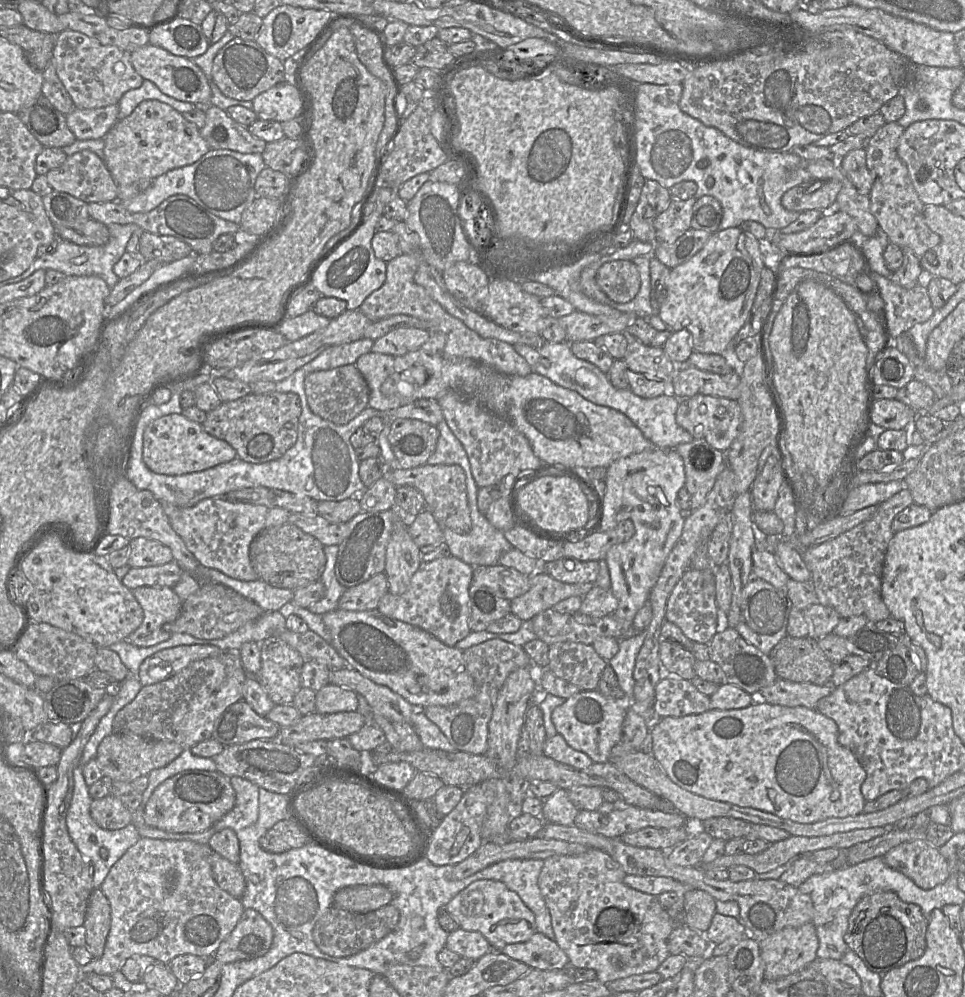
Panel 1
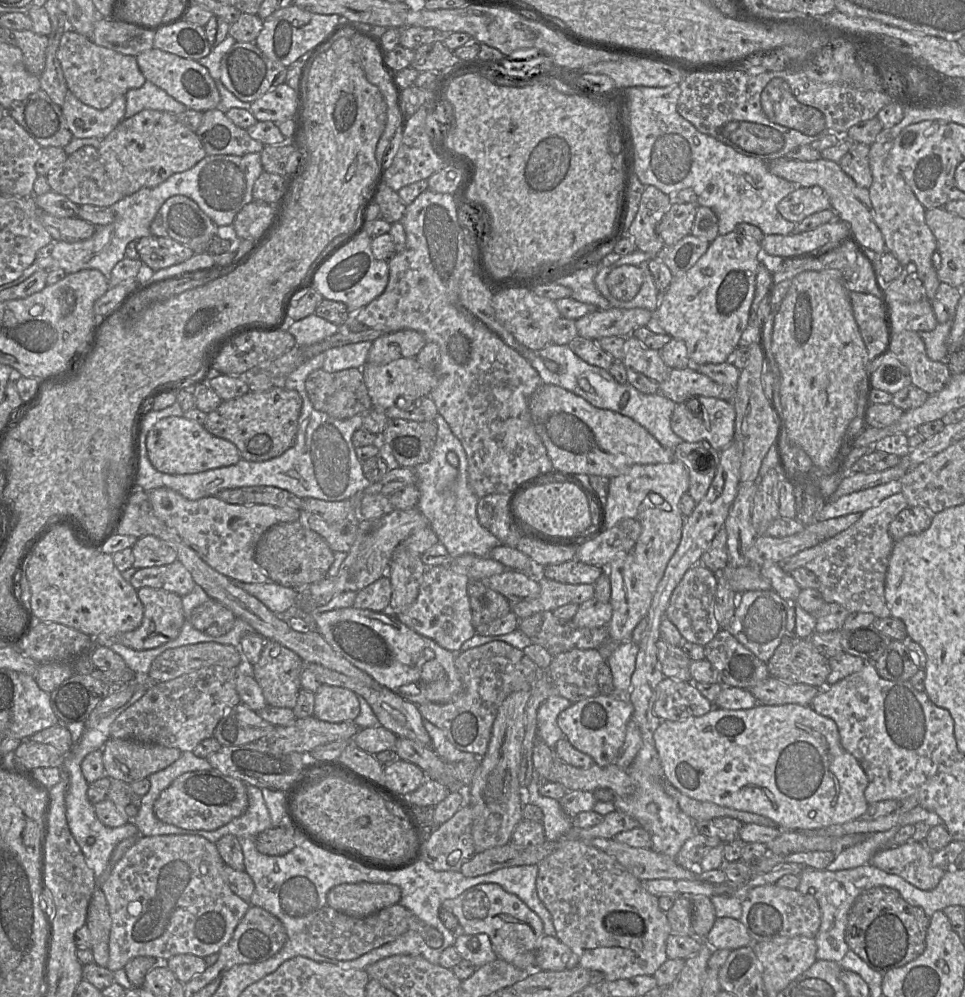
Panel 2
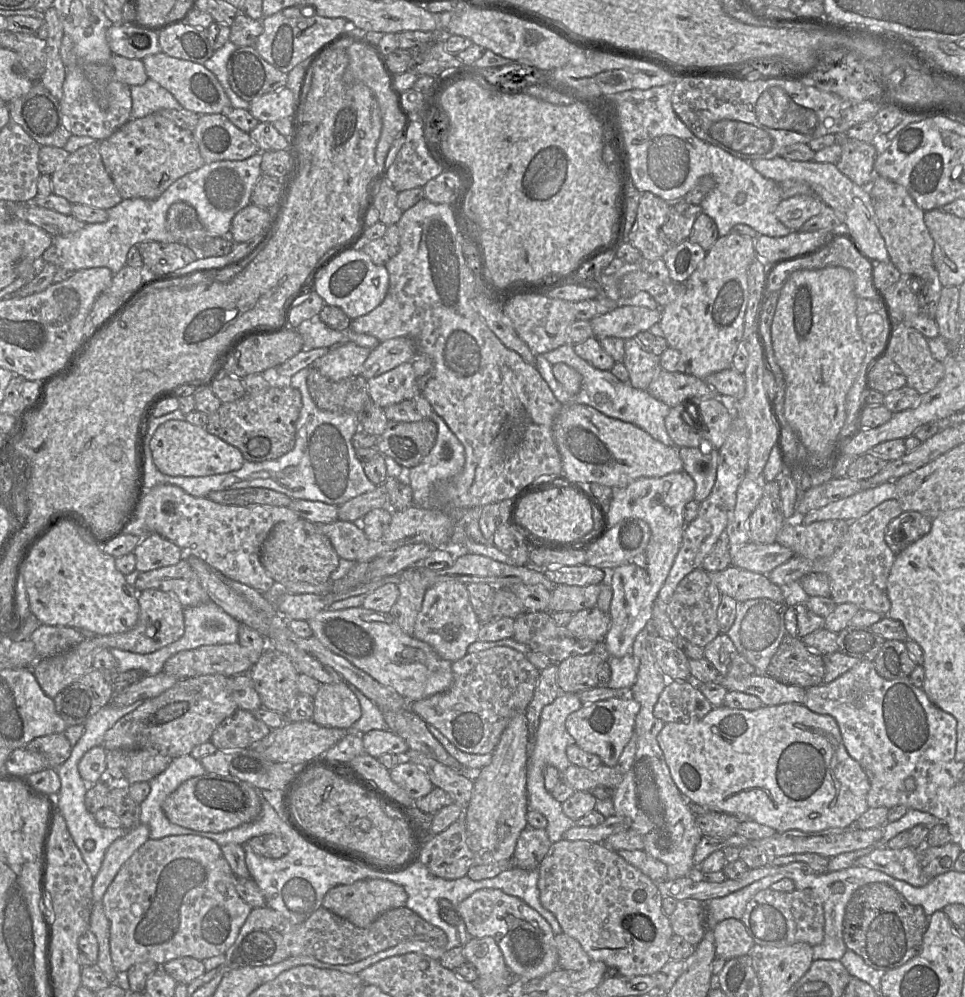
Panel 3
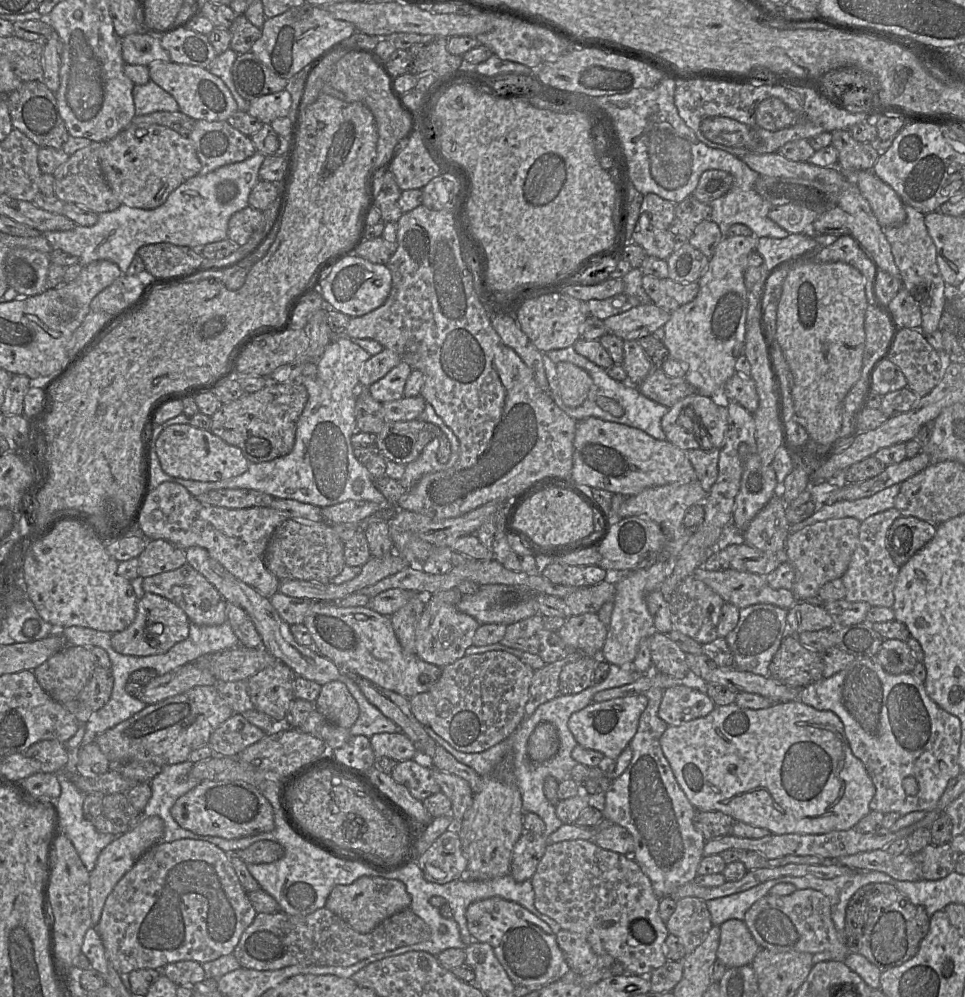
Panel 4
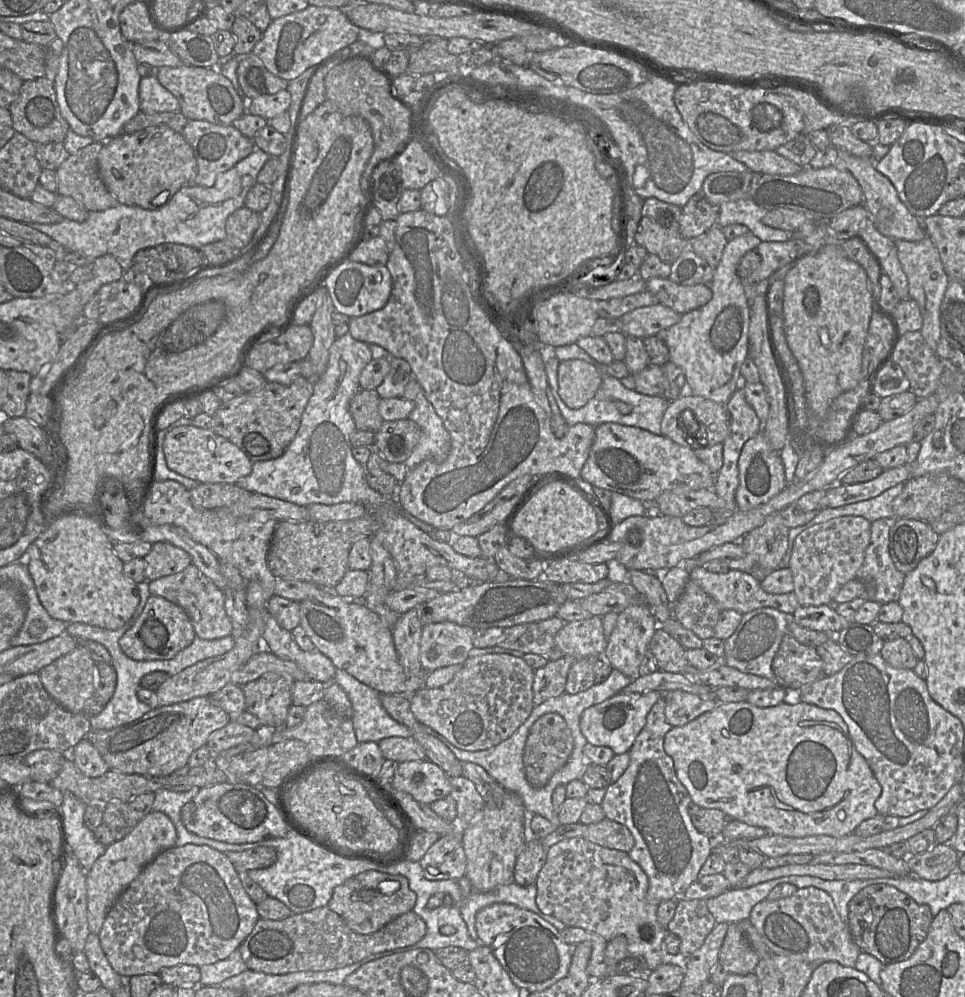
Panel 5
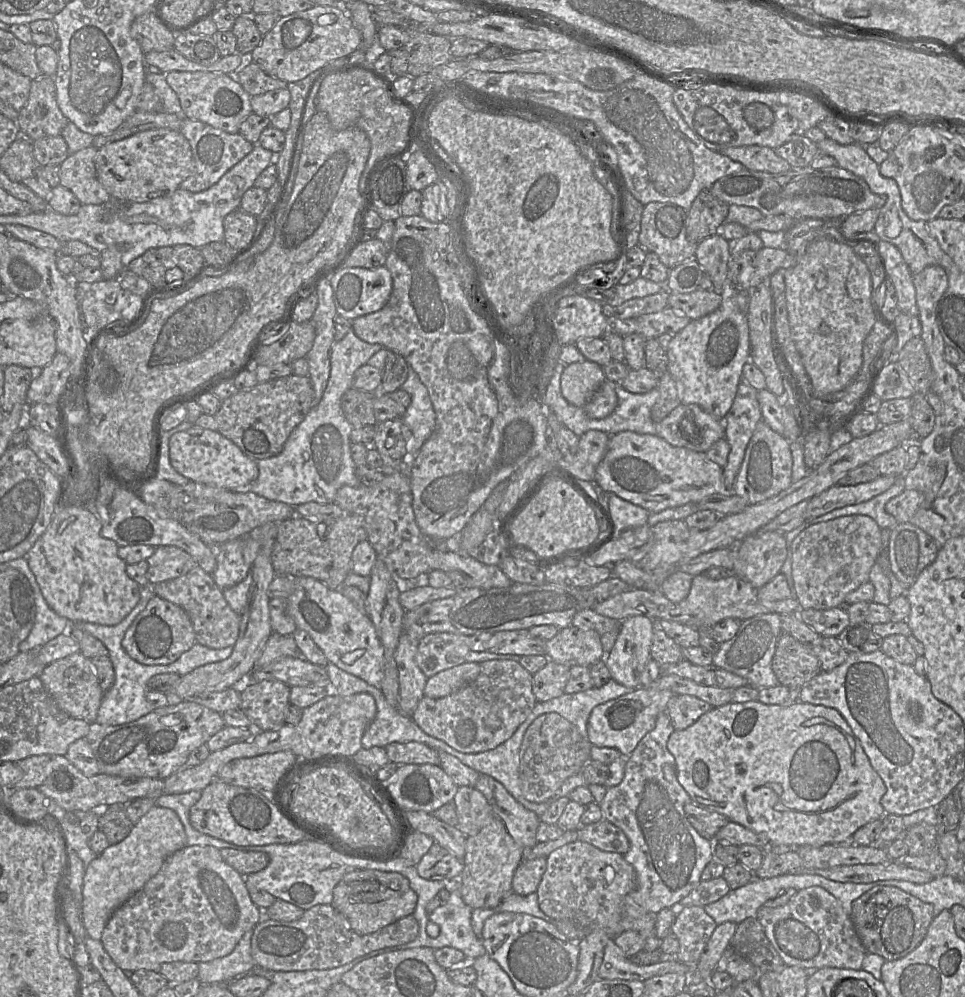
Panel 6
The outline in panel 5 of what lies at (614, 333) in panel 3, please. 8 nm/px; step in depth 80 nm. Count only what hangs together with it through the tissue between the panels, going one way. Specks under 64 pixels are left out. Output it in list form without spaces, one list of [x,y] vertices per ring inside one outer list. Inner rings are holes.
[[[656,304],[634,309],[619,318],[621,331],[626,336],[646,338],[667,330],[681,319],[672,309]]]

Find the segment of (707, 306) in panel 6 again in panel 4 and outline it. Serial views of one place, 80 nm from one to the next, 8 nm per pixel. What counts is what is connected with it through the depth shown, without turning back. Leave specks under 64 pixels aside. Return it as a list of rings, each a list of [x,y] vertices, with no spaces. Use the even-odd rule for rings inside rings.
[[[643,275],[642,287],[656,306],[673,312],[695,299],[699,292],[698,282],[677,283],[670,278]]]

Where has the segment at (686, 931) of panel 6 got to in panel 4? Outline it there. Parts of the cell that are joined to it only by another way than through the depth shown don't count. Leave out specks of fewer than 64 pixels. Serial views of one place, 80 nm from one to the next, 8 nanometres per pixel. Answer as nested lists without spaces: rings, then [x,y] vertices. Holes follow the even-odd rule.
[[[696,897],[677,900],[676,908],[666,922],[668,932],[679,938],[687,954],[704,941],[712,926],[706,901]]]

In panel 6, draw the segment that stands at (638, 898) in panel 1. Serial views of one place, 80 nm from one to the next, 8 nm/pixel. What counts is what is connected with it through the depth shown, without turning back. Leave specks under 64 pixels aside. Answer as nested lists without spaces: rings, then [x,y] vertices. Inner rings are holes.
[[[577,840],[563,845],[547,856],[547,867],[536,893],[540,909],[553,920],[571,921],[586,929],[601,929],[611,938],[624,931],[635,930],[644,937],[644,949],[654,951],[660,949],[661,944],[661,939],[655,934],[656,914],[646,913],[641,917],[623,914],[623,901],[636,887],[636,883],[636,872],[623,855],[602,851],[589,843]]]

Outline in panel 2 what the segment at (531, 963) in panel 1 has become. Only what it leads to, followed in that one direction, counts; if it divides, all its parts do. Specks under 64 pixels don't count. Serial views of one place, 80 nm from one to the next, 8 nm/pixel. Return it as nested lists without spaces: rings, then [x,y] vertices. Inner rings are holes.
[[[544,935],[535,955],[535,970],[563,971],[579,966],[577,955],[556,937]]]

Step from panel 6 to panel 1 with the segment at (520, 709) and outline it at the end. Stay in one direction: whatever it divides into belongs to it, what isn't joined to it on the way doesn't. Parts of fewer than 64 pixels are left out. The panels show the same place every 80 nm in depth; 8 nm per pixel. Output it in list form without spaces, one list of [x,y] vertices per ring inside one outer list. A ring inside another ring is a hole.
[[[490,639],[463,651],[463,658],[469,674],[474,679],[476,694],[450,706],[428,706],[422,709],[426,717],[445,735],[457,750],[474,755],[486,755],[488,748],[489,722],[498,693],[506,678],[513,671],[532,665],[523,647],[501,639]]]

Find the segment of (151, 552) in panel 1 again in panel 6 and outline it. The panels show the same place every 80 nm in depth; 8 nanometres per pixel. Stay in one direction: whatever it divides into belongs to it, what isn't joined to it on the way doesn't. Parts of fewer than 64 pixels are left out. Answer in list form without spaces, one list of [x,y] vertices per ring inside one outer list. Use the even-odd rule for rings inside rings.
[[[175,546],[156,547],[146,562],[146,577],[151,586],[185,575],[197,566],[188,553]]]

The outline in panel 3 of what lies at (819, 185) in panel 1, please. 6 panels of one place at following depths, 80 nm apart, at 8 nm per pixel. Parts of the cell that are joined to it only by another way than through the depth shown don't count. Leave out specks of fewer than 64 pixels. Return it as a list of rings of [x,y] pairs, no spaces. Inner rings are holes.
[[[796,195],[782,200],[774,214],[792,231],[800,231],[801,226],[811,217],[818,215],[827,205],[819,196]]]

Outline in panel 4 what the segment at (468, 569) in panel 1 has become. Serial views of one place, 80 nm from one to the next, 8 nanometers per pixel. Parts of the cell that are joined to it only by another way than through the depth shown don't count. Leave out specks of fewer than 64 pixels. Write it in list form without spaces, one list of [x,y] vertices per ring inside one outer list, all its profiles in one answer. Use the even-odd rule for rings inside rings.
[[[457,588],[441,591],[425,598],[425,607],[416,629],[416,655],[423,661],[440,668],[454,663],[465,656],[465,651],[473,645],[473,637],[480,623],[472,616],[458,610],[457,604],[462,598]]]

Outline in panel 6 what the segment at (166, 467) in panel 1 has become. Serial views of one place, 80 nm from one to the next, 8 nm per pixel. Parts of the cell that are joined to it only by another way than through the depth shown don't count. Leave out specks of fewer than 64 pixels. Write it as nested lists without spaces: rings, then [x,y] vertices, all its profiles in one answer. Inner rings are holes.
[[[195,425],[171,436],[169,459],[174,470],[190,481],[225,490],[247,490],[259,473],[255,460],[247,457],[231,440],[218,431]]]

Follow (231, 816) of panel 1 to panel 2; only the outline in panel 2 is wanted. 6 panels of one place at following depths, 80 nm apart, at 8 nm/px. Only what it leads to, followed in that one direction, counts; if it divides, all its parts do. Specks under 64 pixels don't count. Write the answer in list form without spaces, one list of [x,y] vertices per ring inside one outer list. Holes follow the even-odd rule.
[[[246,785],[246,791],[248,807],[244,814],[216,830],[188,830],[186,835],[200,836],[216,844],[221,837],[227,834],[232,834],[236,837],[257,836],[271,828],[269,811],[263,799],[261,789],[253,785]]]

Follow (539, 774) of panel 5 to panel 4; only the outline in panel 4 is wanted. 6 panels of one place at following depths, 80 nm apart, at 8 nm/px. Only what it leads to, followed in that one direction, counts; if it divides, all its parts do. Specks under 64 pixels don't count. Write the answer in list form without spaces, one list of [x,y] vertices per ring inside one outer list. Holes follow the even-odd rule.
[[[550,722],[540,723],[532,732],[528,741],[528,756],[534,763],[542,763],[553,758],[559,750],[559,737]]]

